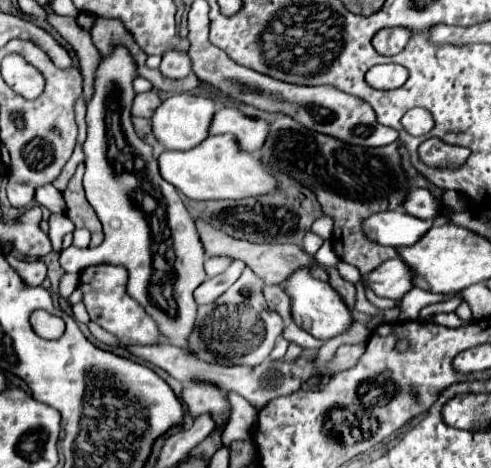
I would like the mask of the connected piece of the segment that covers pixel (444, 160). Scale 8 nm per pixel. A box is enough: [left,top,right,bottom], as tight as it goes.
[419,143,471,169]

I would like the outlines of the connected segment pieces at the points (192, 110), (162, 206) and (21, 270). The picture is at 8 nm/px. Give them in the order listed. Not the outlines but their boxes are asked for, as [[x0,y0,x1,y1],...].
[[151,93,217,151],[61,47,205,347],[7,253,47,285]]

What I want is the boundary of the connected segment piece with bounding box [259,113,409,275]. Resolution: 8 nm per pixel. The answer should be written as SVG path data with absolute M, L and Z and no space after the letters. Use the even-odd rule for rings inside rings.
M261 113L261 117L269 121L267 141L259 151L261 161L269 165L271 171L275 171L273 175L291 177L315 193L323 215L333 219L333 241L341 239L341 245L333 245L337 257L355 265L361 275L373 271L383 261L397 257L393 247L377 245L361 231L361 221L365 217L385 209L397 209L409 193L407 179L399 167L397 143L365 149L345 145L333 137L309 131L287 115Z

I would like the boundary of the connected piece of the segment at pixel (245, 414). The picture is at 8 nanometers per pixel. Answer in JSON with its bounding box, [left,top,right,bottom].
[223,393,257,447]

